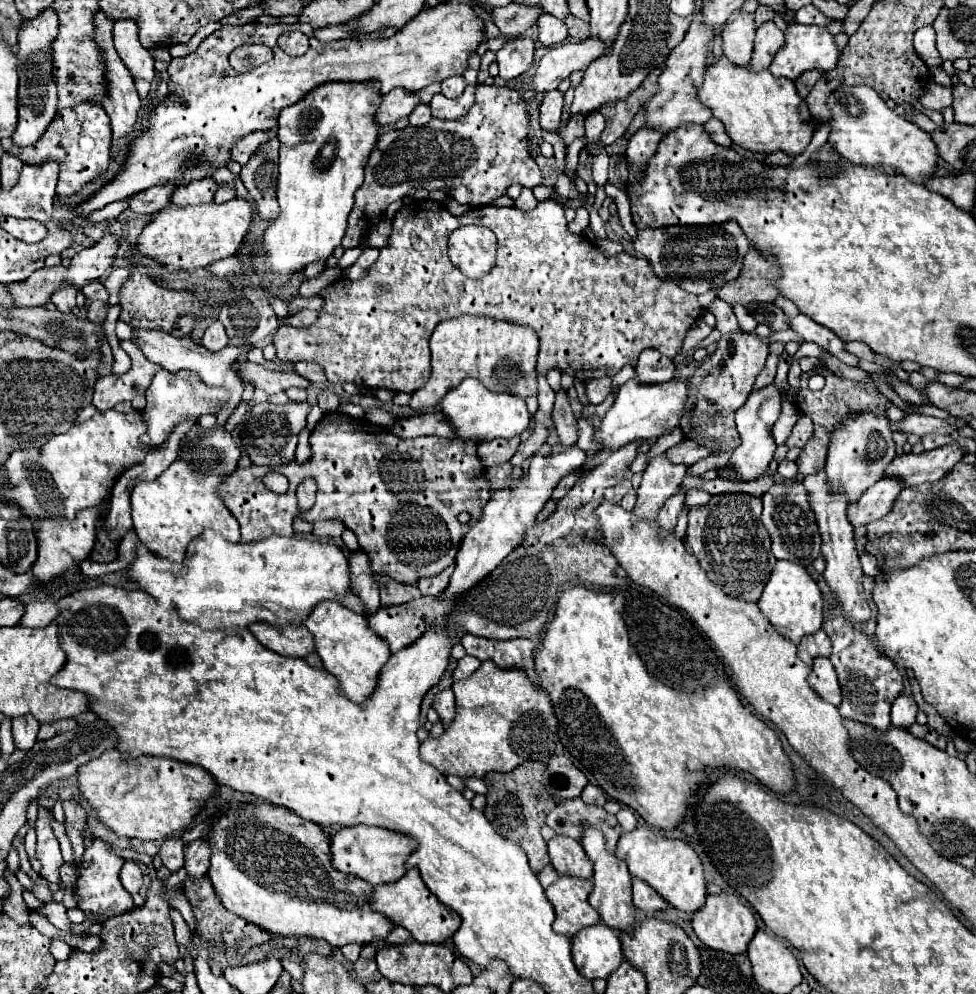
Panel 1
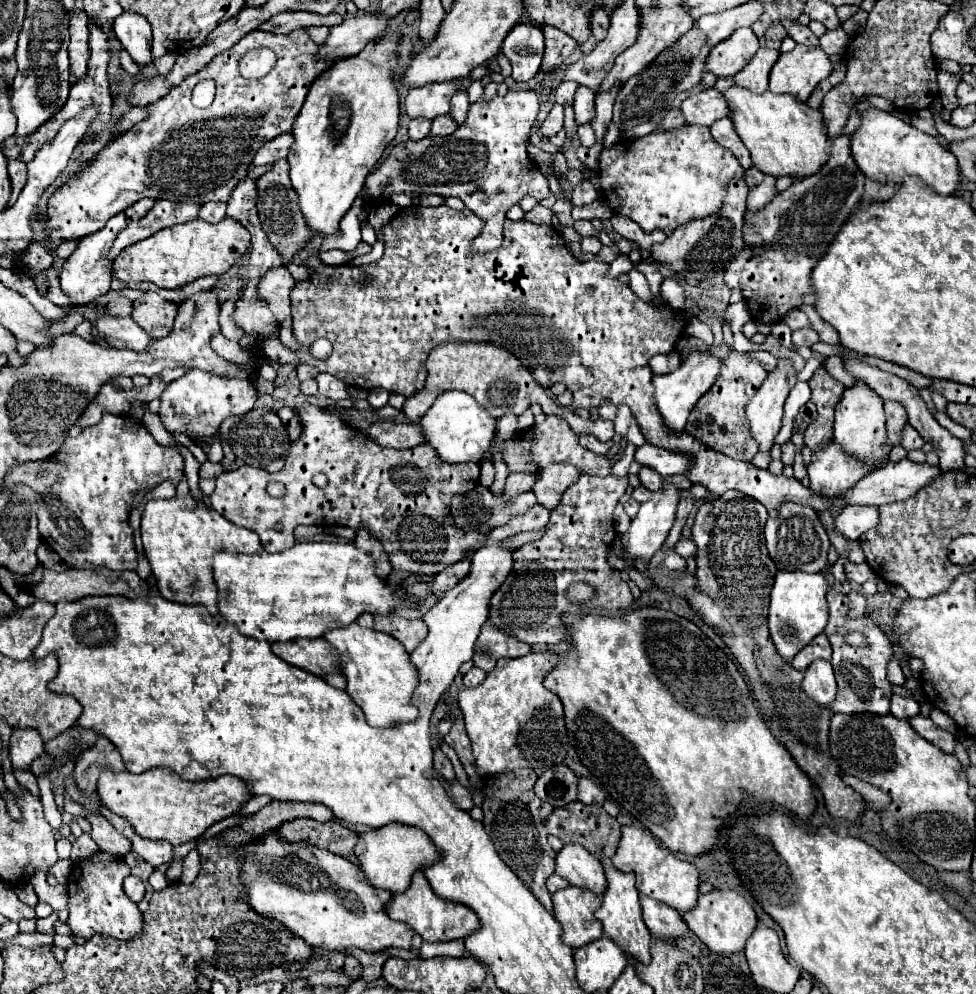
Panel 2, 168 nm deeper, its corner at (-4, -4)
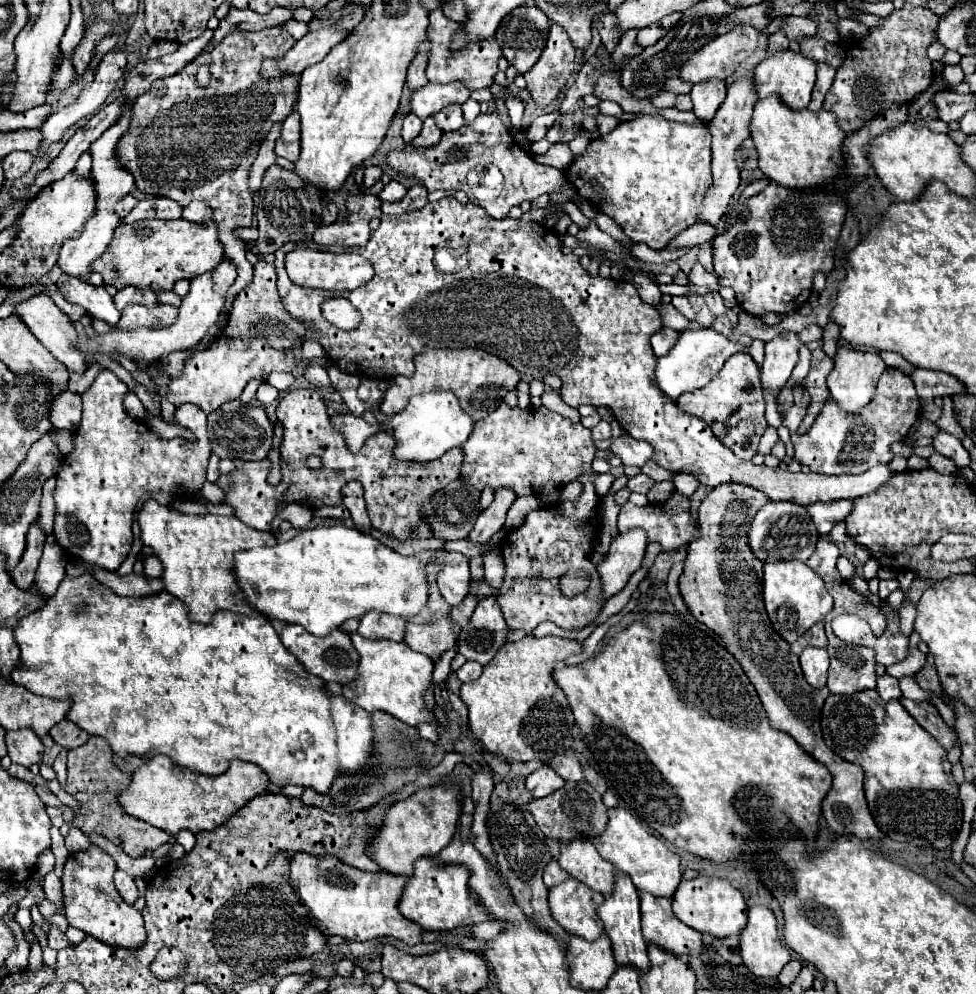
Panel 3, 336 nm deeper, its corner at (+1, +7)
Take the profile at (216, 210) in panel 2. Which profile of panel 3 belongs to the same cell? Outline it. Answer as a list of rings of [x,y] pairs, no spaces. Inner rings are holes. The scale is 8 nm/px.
[[[191,201],[185,209],[183,209],[183,217],[187,221],[195,221],[195,223],[203,223],[209,221],[213,217],[213,209],[203,203],[203,201]]]

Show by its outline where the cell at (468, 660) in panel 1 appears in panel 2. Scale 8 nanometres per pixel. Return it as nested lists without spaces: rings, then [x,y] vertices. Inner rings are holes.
[[[474,666],[468,674],[464,674],[464,686],[466,686],[466,688],[474,688],[474,686],[482,684],[482,682],[484,682],[484,678],[486,678],[486,672]]]

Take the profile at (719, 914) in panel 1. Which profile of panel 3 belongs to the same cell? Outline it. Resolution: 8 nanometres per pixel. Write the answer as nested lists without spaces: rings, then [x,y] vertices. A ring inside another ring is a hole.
[[[699,875],[691,881],[681,881],[679,889],[673,895],[673,913],[689,927],[699,933],[709,933],[713,937],[731,937],[739,935],[747,925],[747,905],[739,889],[735,889],[727,879]]]

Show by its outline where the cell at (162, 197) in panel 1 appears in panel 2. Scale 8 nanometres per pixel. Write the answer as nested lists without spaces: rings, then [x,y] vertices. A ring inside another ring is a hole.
[[[144,198],[144,200],[136,202],[136,204],[132,204],[132,206],[130,206],[128,210],[124,210],[124,212],[126,212],[126,218],[128,218],[128,220],[140,220],[140,218],[146,216],[146,212],[148,212],[152,206],[154,206],[154,200]]]

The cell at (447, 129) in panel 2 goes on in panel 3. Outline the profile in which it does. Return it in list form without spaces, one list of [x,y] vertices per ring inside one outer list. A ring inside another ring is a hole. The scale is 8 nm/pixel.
[[[427,117],[427,119],[423,121],[423,129],[421,129],[419,137],[415,137],[413,145],[419,145],[419,147],[435,145],[435,143],[439,143],[439,139],[441,139],[441,133],[443,133],[443,131],[437,127],[435,119],[433,119],[433,117]]]

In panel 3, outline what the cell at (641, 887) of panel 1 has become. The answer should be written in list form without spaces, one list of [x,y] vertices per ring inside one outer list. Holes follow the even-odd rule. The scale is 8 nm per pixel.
[[[641,893],[641,925],[647,943],[655,943],[679,957],[697,955],[703,949],[701,933],[673,915],[671,899]]]

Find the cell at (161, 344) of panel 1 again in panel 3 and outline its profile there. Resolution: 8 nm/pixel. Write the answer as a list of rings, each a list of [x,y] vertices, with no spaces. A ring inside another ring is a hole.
[[[63,275],[55,285],[57,291],[65,297],[65,301],[83,307],[93,319],[101,319],[111,327],[119,323],[121,311],[115,307],[113,297],[105,291],[105,287],[95,287],[91,283],[67,275]]]

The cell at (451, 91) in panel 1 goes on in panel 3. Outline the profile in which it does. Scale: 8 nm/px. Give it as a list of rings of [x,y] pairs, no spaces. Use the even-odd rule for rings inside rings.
[[[451,103],[447,107],[443,107],[439,113],[435,113],[435,121],[441,127],[441,131],[455,131],[459,127],[463,127],[465,119],[463,119],[463,111],[459,103]]]

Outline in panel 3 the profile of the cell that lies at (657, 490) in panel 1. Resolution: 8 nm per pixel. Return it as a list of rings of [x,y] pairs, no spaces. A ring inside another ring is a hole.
[[[629,529],[627,533],[619,533],[613,543],[609,553],[605,555],[603,563],[597,567],[597,573],[603,579],[603,591],[607,593],[607,597],[617,595],[629,581],[629,577],[641,567],[641,561],[645,557],[645,549],[647,549],[647,533],[643,529]]]

